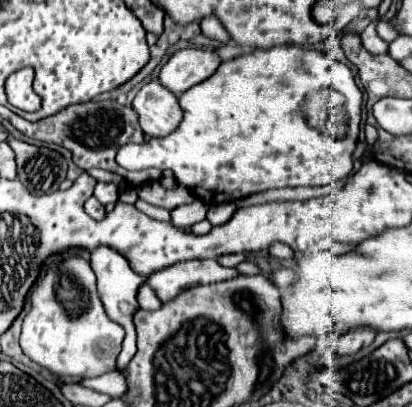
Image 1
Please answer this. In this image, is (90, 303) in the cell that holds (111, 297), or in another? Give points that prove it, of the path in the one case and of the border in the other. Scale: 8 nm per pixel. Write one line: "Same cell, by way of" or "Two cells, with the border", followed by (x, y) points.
Two cells, with the border (91, 262), (91, 268), (97, 277), (97, 290), (102, 300), (103, 308), (112, 321), (119, 323), (124, 328), (125, 335)

